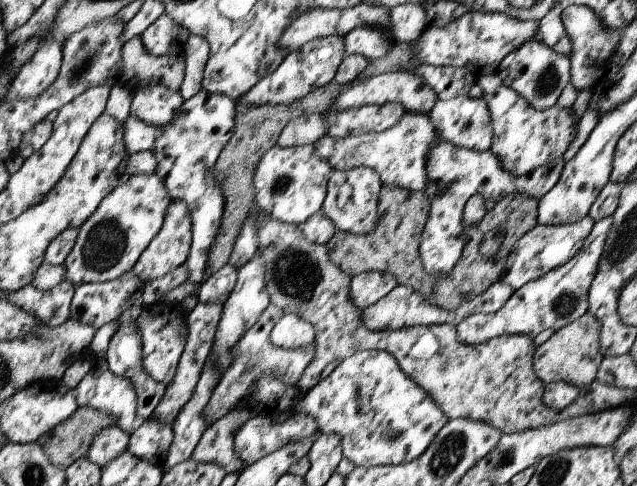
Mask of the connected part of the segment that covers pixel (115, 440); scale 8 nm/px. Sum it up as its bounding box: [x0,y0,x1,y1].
[85,425,129,468]

